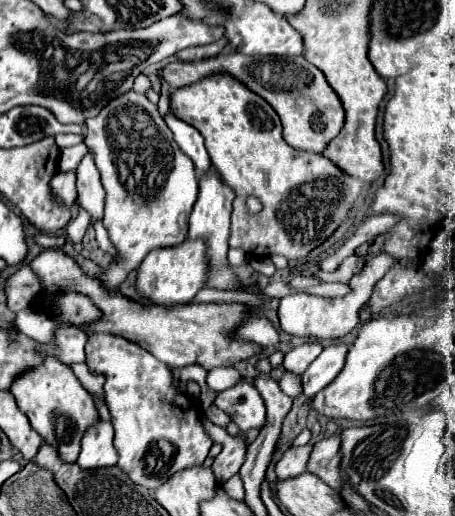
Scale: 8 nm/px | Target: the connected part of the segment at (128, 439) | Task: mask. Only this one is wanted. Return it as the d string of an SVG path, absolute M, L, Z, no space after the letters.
M90 331L88 343L86 343L86 365L94 375L104 375L104 393L106 393L106 405L110 409L112 421L114 421L114 447L118 451L118 467L122 473L128 475L128 479L134 485L140 485L154 493L162 483L166 483L174 473L202 465L208 449L212 447L212 439L206 435L198 407L188 399L188 395L178 393L170 379L170 369L158 361L152 353L140 349L140 345L102 331Z

